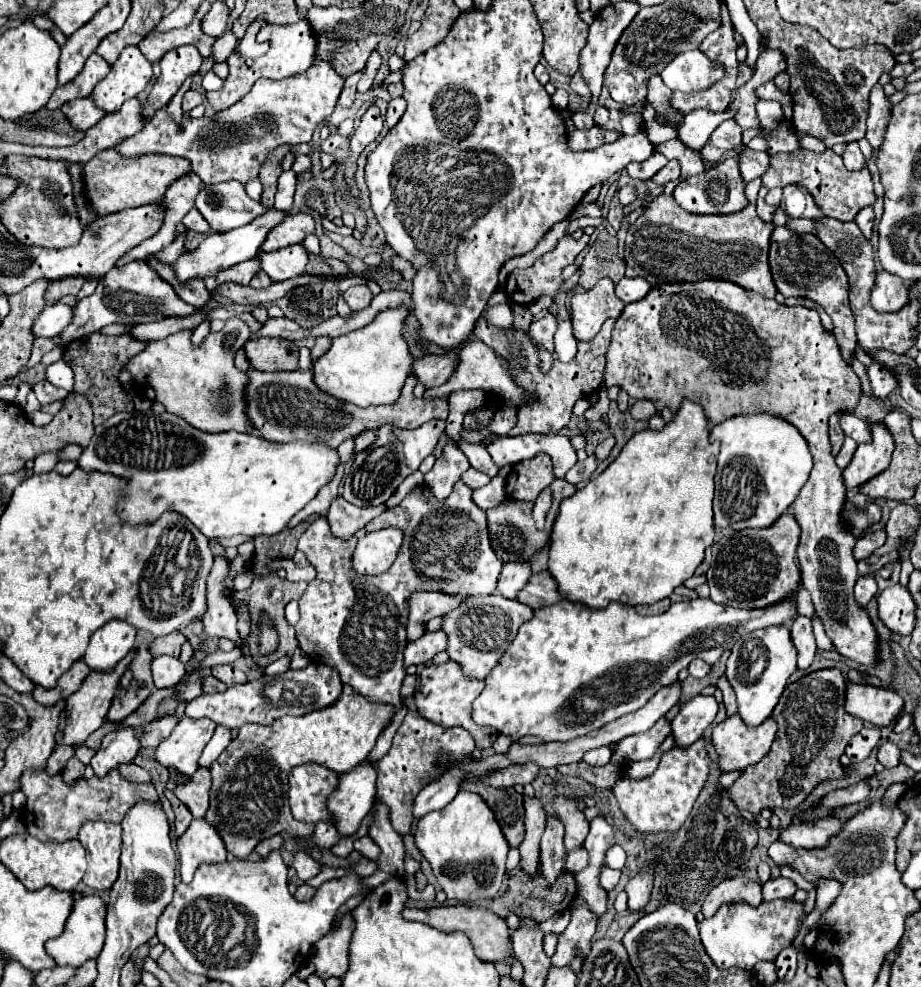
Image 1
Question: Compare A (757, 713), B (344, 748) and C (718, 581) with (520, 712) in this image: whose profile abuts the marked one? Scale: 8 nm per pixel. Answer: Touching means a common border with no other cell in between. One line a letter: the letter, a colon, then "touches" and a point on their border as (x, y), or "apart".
A: touches (757, 629)
B: apart
C: touches (749, 608)

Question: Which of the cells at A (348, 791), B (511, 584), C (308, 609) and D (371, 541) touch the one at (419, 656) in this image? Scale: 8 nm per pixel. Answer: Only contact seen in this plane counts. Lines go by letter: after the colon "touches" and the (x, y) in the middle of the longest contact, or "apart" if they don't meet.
A: apart
B: apart
C: touches (403, 655)
D: apart

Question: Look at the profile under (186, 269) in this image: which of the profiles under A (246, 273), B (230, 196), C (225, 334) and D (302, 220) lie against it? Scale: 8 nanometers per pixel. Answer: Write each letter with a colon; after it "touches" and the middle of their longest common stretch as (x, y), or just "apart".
A: touches (230, 267)
B: touches (240, 225)
C: apart
D: touches (271, 230)

